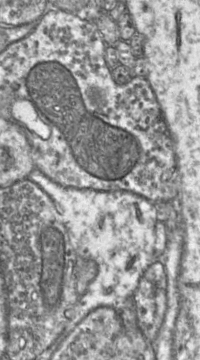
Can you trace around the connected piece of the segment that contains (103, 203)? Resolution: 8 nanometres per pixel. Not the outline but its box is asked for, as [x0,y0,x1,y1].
[27,168,157,337]

